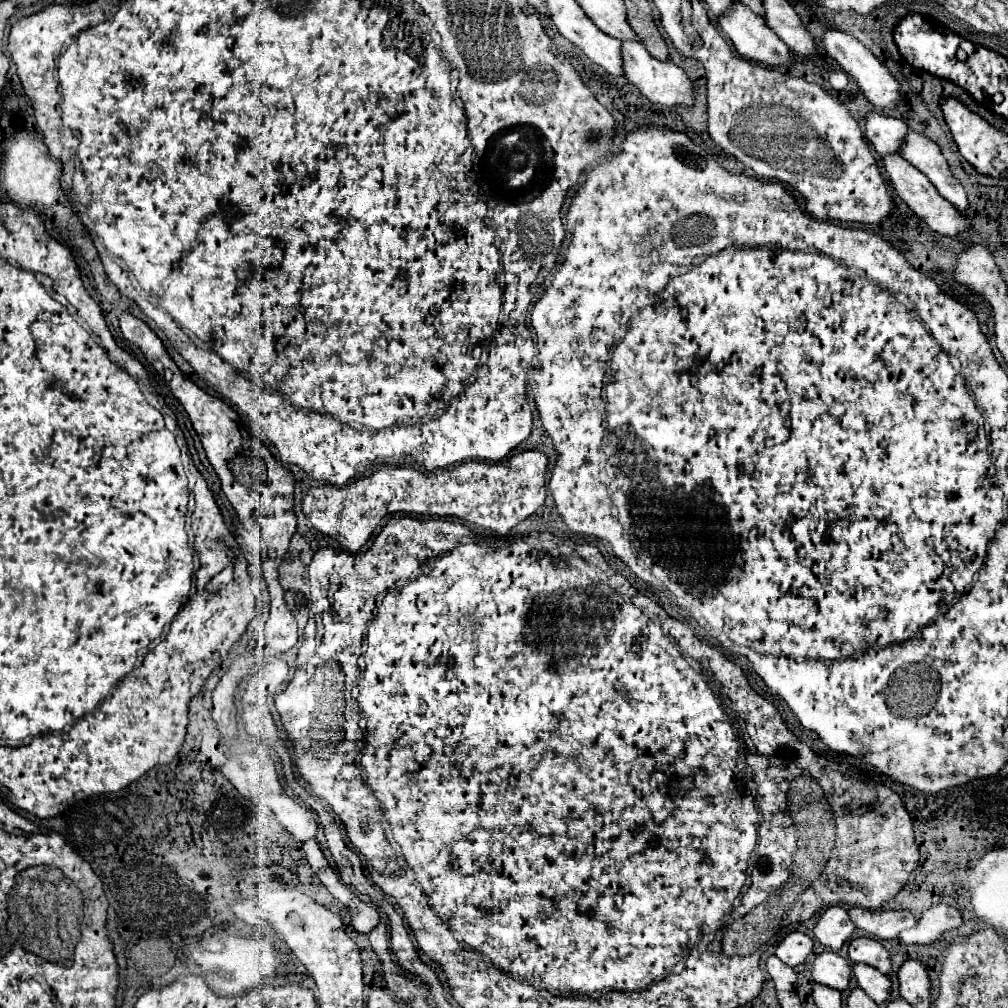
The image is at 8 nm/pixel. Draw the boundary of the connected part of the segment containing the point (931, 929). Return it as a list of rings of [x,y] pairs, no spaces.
[[[938,904],[928,908],[916,922],[914,928],[900,932],[900,940],[904,944],[932,944],[938,940],[944,932],[956,930],[960,926],[960,914],[956,908]]]

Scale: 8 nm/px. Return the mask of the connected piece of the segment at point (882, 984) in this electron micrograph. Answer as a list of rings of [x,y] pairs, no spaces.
[[[854,964],[852,968],[858,986],[876,1002],[882,1004],[888,1000],[890,996],[890,980],[888,976],[884,976],[882,972],[878,972],[876,968],[870,968],[868,964]]]

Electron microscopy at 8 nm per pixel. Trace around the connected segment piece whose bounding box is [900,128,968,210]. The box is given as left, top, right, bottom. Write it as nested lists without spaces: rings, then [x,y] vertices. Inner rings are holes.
[[[908,128],[906,138],[902,142],[904,144],[900,144],[900,156],[906,158],[908,162],[912,162],[912,166],[916,166],[926,178],[930,178],[930,182],[936,186],[936,190],[952,206],[956,206],[958,210],[968,208],[966,190],[948,170],[948,162],[942,156],[940,146],[936,142],[932,142],[930,138],[916,134],[912,128]]]

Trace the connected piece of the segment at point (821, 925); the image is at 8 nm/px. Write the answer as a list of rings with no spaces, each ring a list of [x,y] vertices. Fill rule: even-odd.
[[[830,906],[818,918],[818,922],[814,926],[814,938],[822,946],[838,952],[842,948],[842,944],[846,940],[850,940],[854,928],[856,926],[848,918],[846,908],[842,908],[842,906]]]

